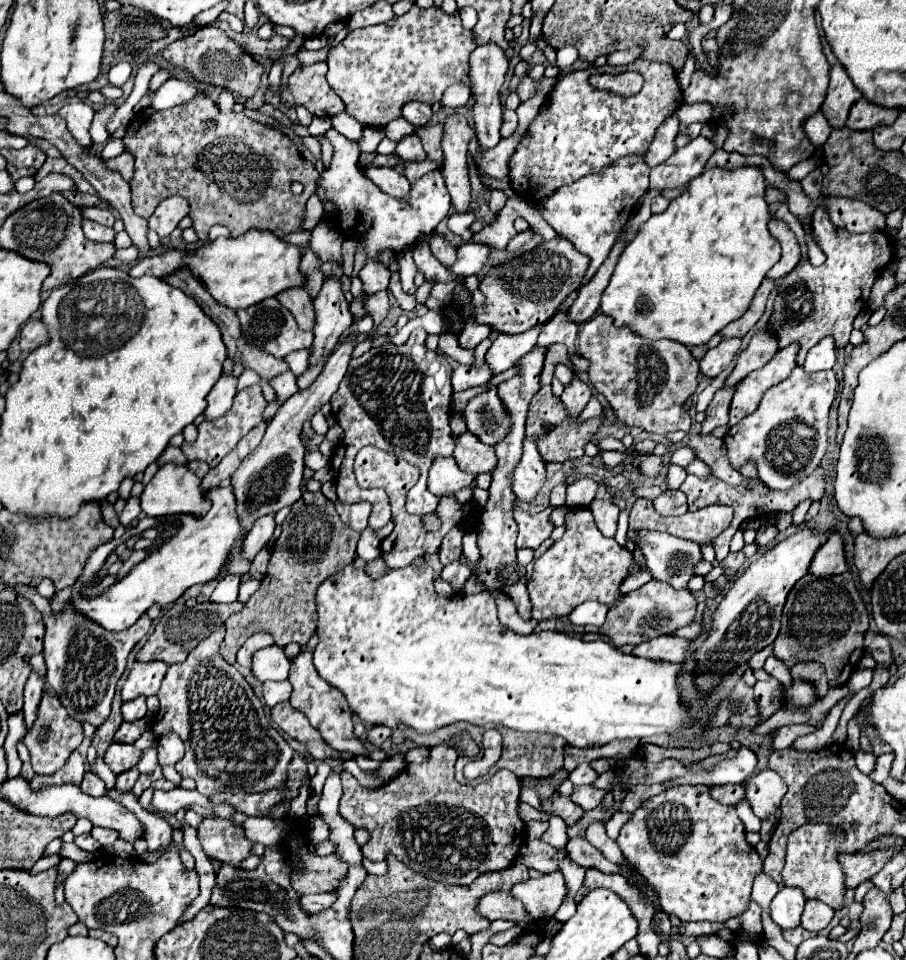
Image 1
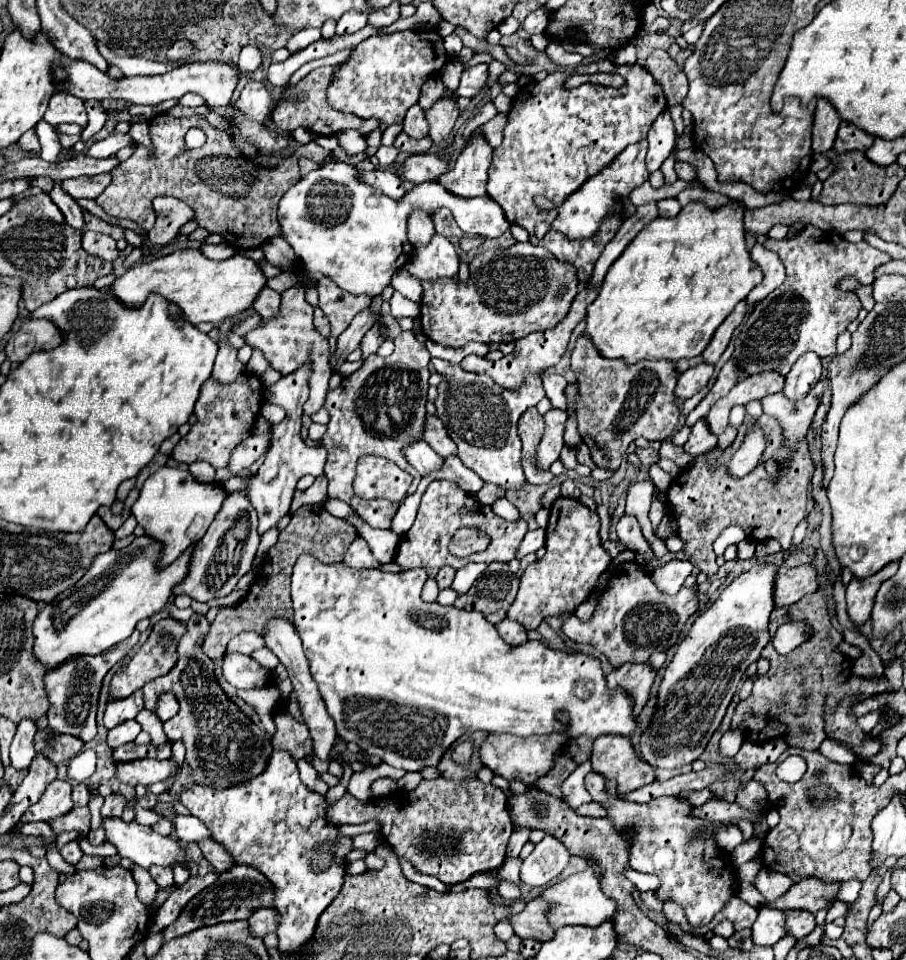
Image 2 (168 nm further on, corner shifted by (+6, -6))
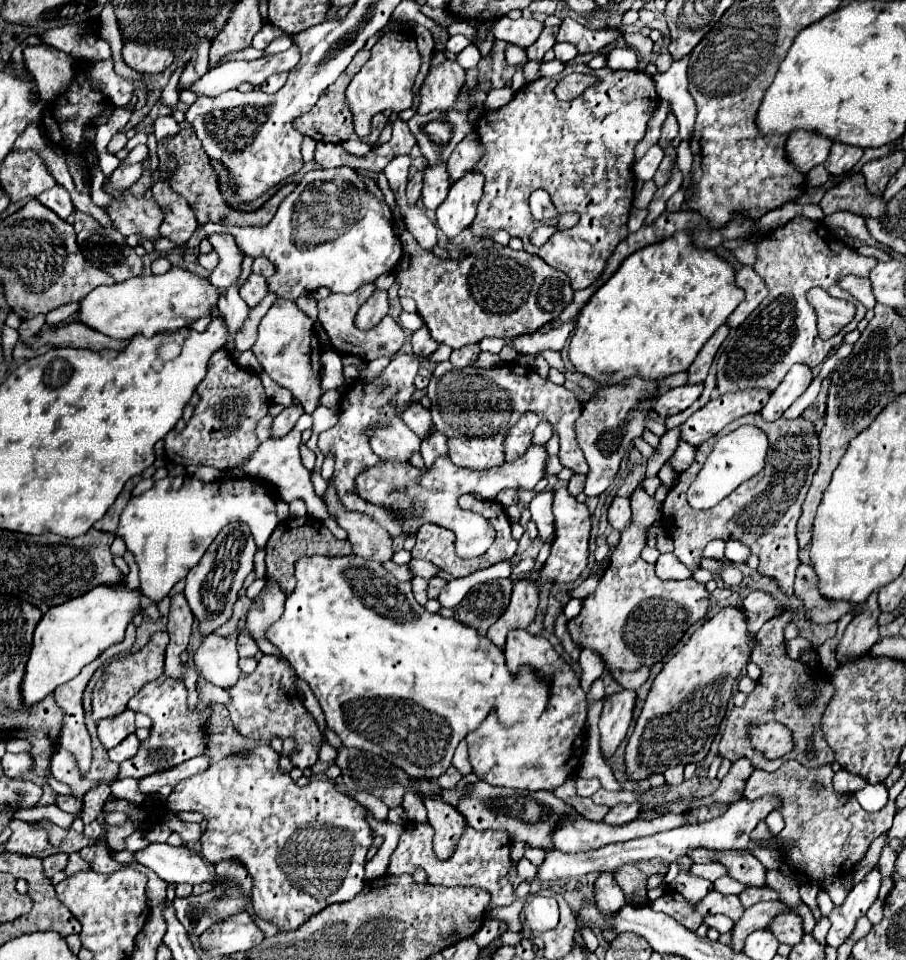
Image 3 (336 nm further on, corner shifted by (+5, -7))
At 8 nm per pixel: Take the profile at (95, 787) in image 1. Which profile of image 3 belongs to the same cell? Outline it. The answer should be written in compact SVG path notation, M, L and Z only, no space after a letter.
M59 795L57 797L57 803L55 803L59 809L67 811L67 813L73 813L73 815L79 815L81 807L83 807L83 801L73 797L73 795Z

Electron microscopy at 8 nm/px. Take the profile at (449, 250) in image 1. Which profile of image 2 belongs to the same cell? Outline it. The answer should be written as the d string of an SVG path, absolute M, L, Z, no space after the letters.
M412 210L410 214L412 216L408 218L408 240L412 242L412 246L422 246L430 240L430 236L434 232L434 224L432 224L428 212Z

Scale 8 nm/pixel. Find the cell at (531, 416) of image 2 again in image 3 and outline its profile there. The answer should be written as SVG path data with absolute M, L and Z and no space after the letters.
M527 411L525 415L521 415L521 419L515 423L515 427L511 427L507 439L505 439L505 461L515 461L521 455L525 455L527 447L533 441L533 429L539 423L539 415Z

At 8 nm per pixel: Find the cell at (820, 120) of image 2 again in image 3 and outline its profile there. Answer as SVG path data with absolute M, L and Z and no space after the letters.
M793 131L785 145L789 161L793 161L803 173L819 163L825 163L829 149L831 141L825 139L825 135L817 135L817 131Z

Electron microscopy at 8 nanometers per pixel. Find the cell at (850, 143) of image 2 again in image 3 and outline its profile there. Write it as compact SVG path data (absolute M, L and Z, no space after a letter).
M833 143L831 147L831 153L825 161L825 169L831 173L831 175L841 175L845 171L849 171L859 159L863 157L863 149L861 147L849 147L847 143Z

